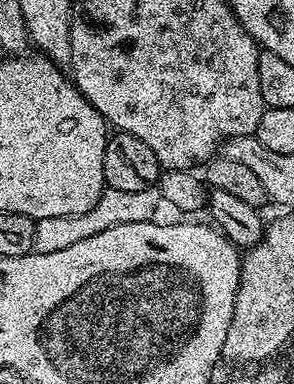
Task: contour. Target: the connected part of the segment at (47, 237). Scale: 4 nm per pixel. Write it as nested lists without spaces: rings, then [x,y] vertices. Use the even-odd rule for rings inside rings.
[[[159,186],[147,187],[134,193],[126,193],[126,189],[108,187],[100,194],[98,205],[94,209],[86,209],[86,213],[74,213],[70,217],[42,217],[34,222],[35,253],[58,253],[67,249],[77,241],[86,241],[86,237],[94,237],[94,233],[102,233],[102,229],[110,229],[114,225],[146,223],[157,218],[156,210],[162,207]]]

